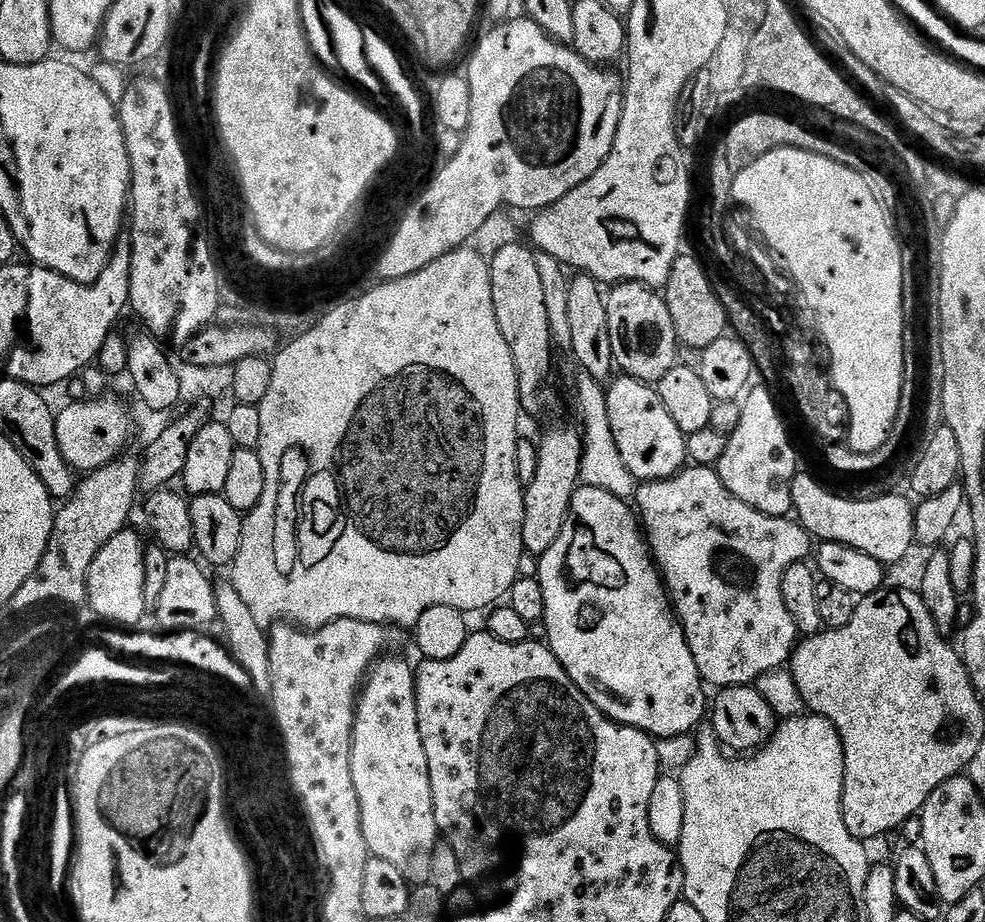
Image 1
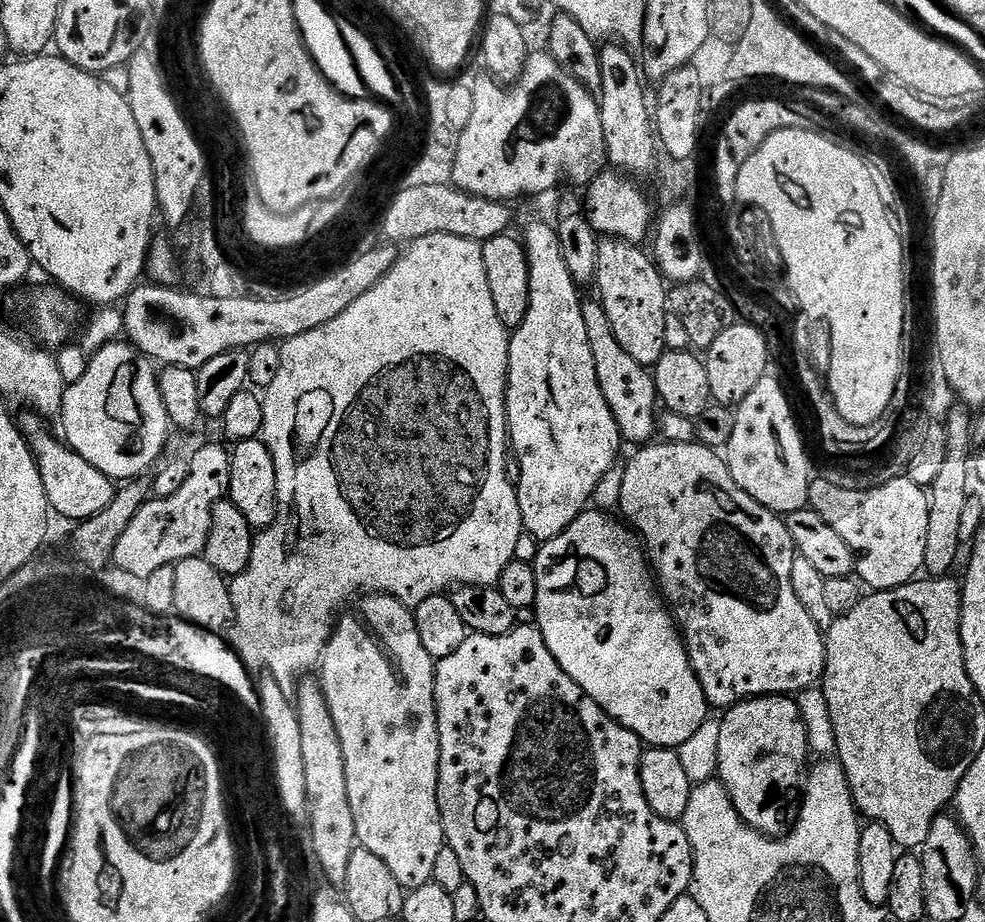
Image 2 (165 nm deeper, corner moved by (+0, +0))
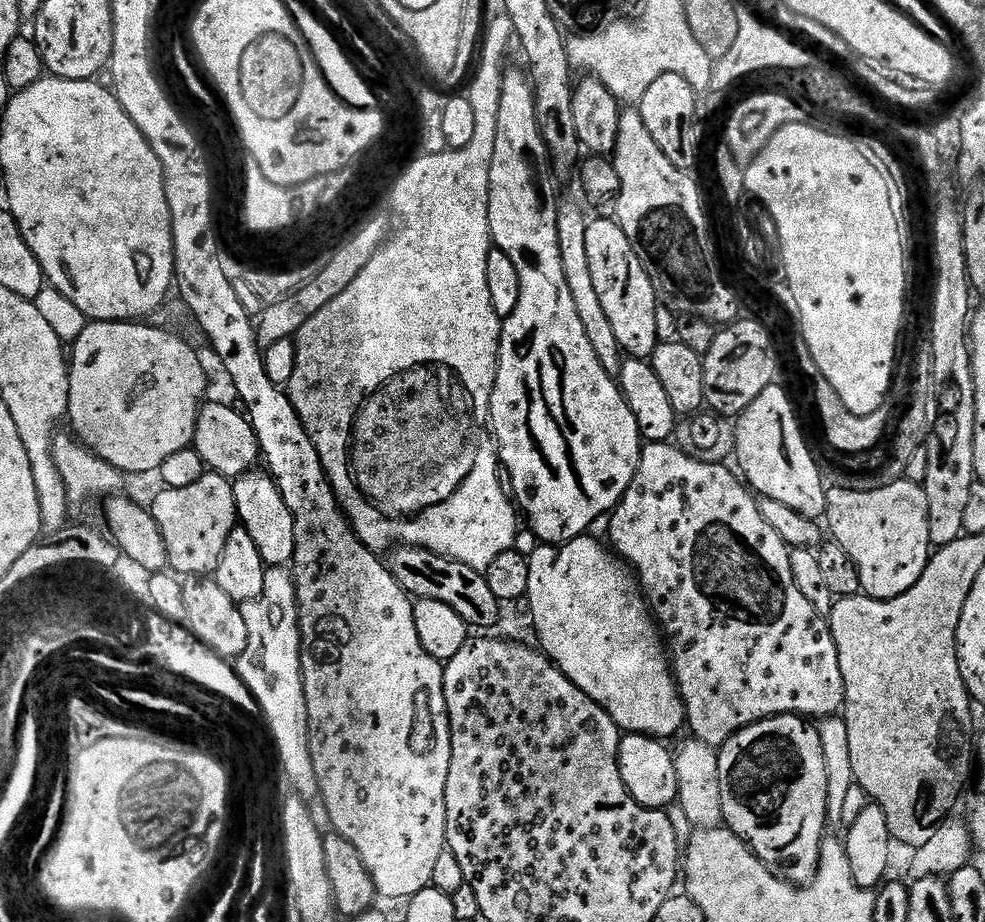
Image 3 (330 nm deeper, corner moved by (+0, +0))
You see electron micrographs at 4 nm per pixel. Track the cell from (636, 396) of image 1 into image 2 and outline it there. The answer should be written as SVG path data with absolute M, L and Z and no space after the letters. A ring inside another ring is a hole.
M599 299L583 301L586 318L586 334L590 338L590 351L594 354L594 370L598 370L598 386L602 386L602 398L605 405L610 406L610 414L614 414L614 422L618 422L618 430L625 441L632 446L643 446L653 439L658 432L658 397L654 378L645 365L634 362L622 346L618 346L618 338L610 330L610 318L606 318L606 310Z

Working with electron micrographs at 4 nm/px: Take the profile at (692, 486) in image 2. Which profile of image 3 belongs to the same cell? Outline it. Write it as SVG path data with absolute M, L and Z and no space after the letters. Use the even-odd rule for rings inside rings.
M645 443L640 453L640 465L636 476L612 512L613 521L607 533L613 540L611 543L614 545L615 551L634 569L653 617L659 621L667 635L668 632L672 635L670 667L675 675L680 696L684 700L686 724L689 729L692 727L691 735L715 749L719 749L720 745L726 743L738 730L759 720L765 720L771 716L790 715L823 718L837 715L844 706L842 666L838 662L838 646L832 637L829 621L818 615L814 606L810 606L810 602L806 602L802 590L798 590L790 566L792 553L789 546L762 514L757 497L749 491L745 481L739 475L737 476L724 464L711 464L690 458L675 443Z

